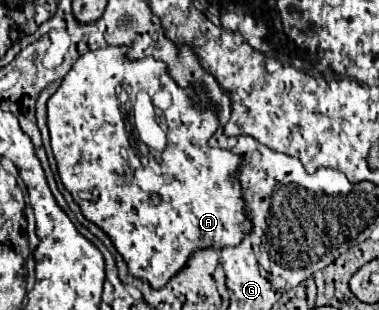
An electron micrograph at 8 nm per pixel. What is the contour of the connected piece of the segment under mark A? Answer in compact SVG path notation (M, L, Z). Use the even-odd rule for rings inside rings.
M106 46L92 52L82 54L64 76L58 90L48 98L46 112L48 112L48 130L52 152L58 164L58 174L64 188L72 194L74 202L80 206L86 220L94 222L102 228L116 250L122 254L124 262L128 264L128 272L134 278L146 280L152 288L162 288L174 274L178 274L190 260L190 256L198 250L206 248L224 248L224 246L238 246L250 232L252 232L252 218L242 198L238 170L242 168L242 158L230 150L212 148L208 140L218 130L216 108L212 104L194 104L194 86L180 88L176 80L170 76L164 62L154 60L152 56L130 60L128 46ZM130 84L139 90L146 90L150 96L158 90L170 92L171 106L164 112L164 129L167 133L167 147L161 153L162 163L151 161L149 166L161 176L169 176L168 183L158 191L160 202L148 204L148 194L140 190L134 180L134 172L128 162L124 162L122 148L130 146L125 122L120 114L120 102L114 92L114 86Z

